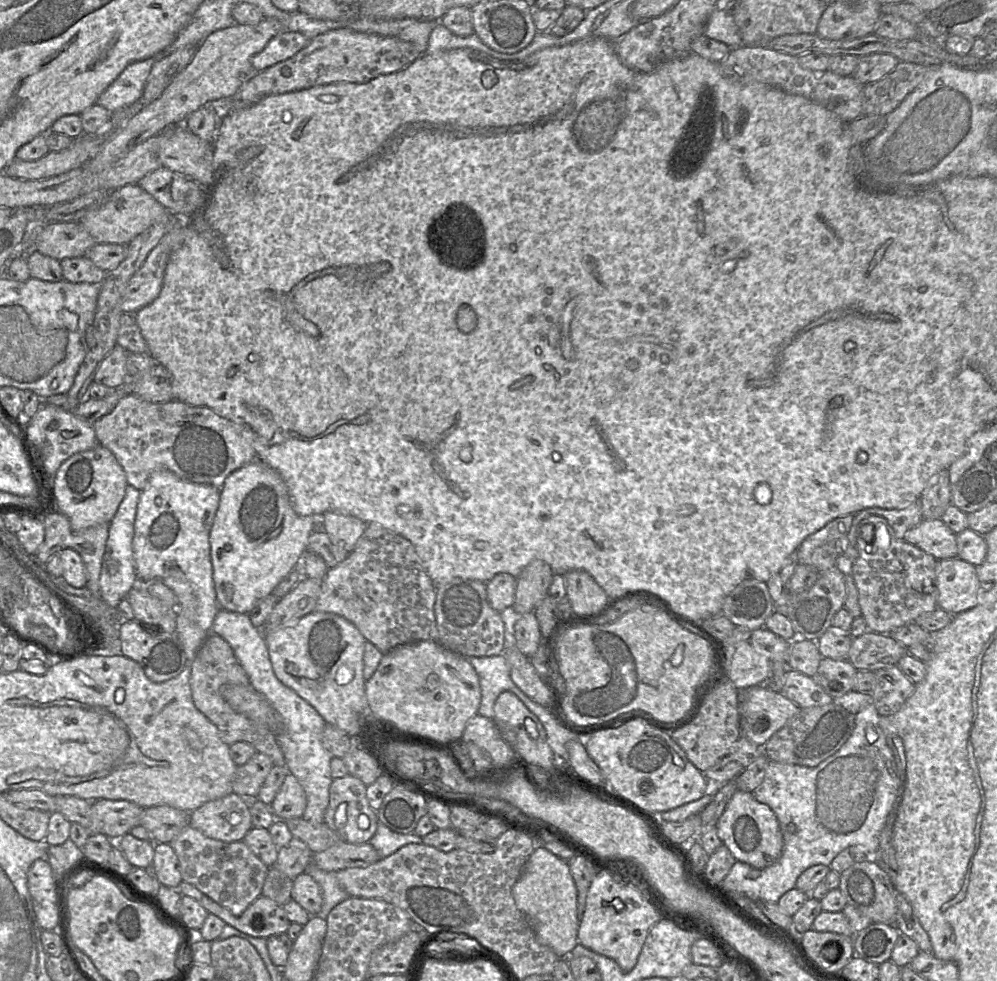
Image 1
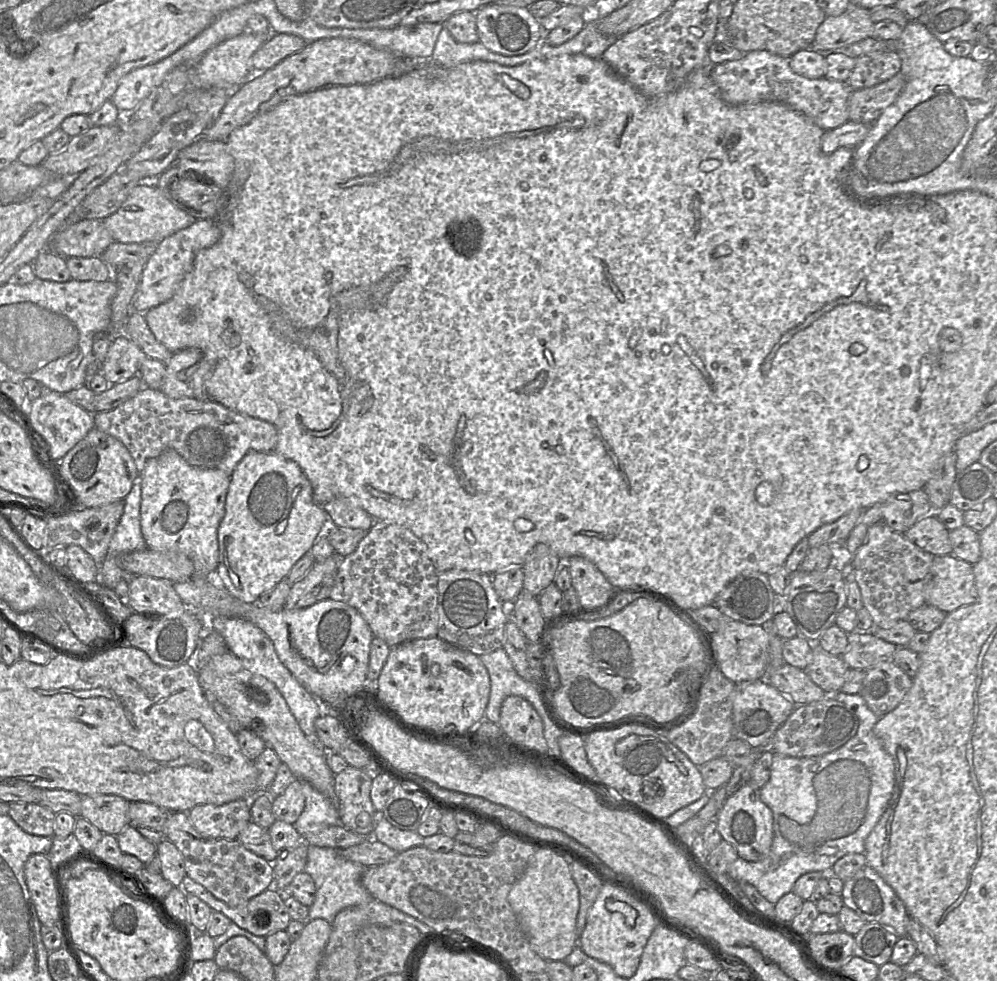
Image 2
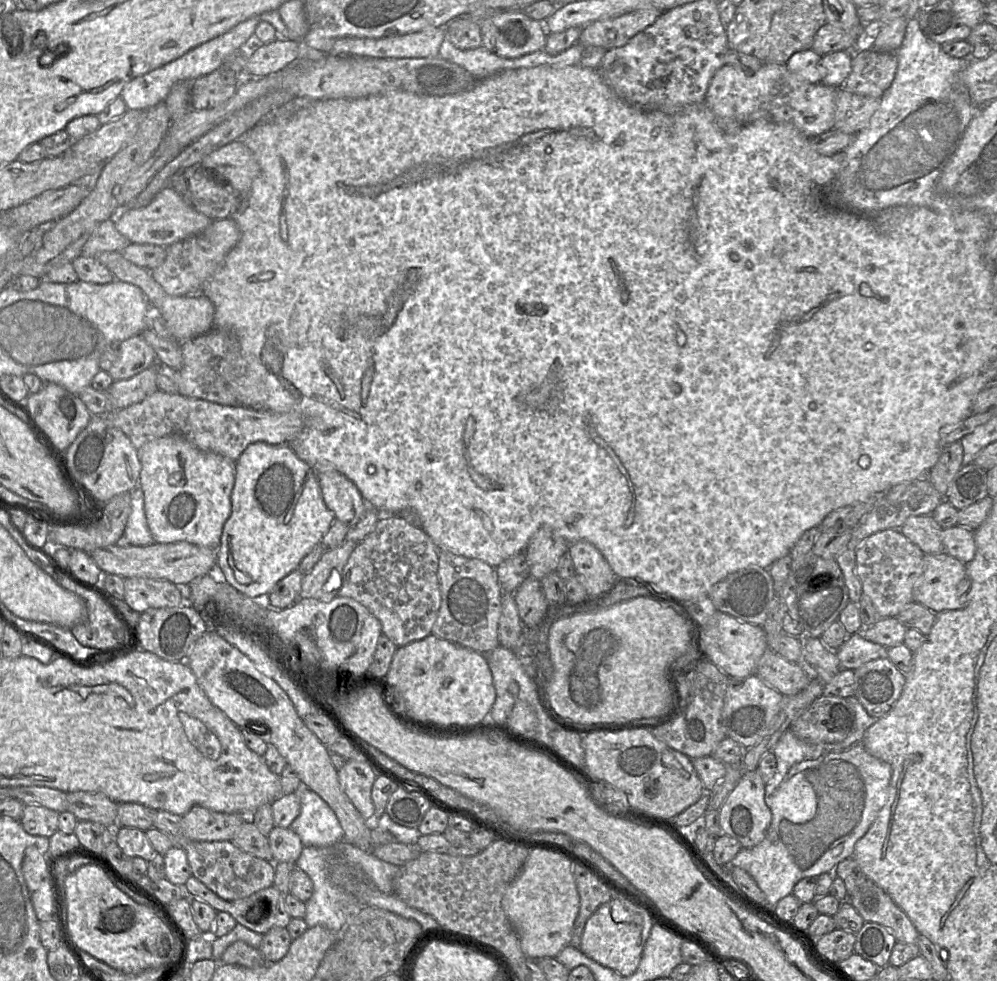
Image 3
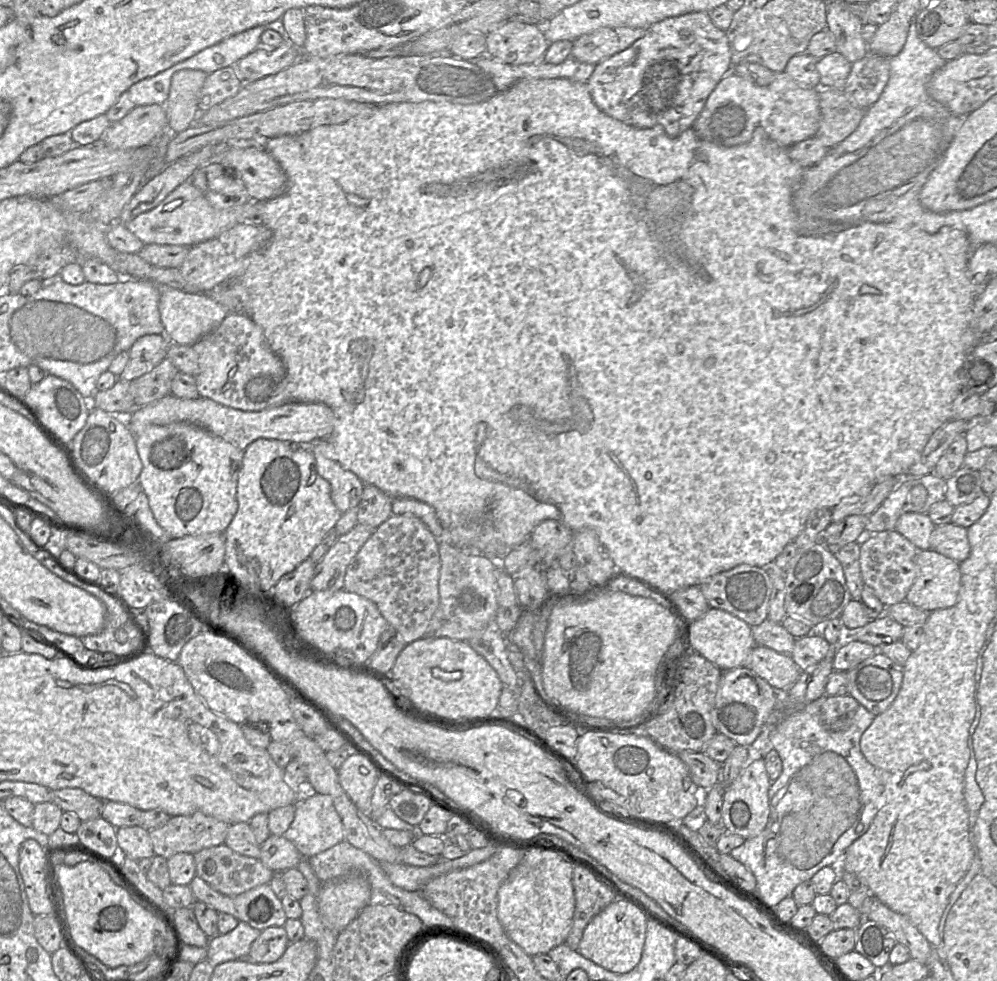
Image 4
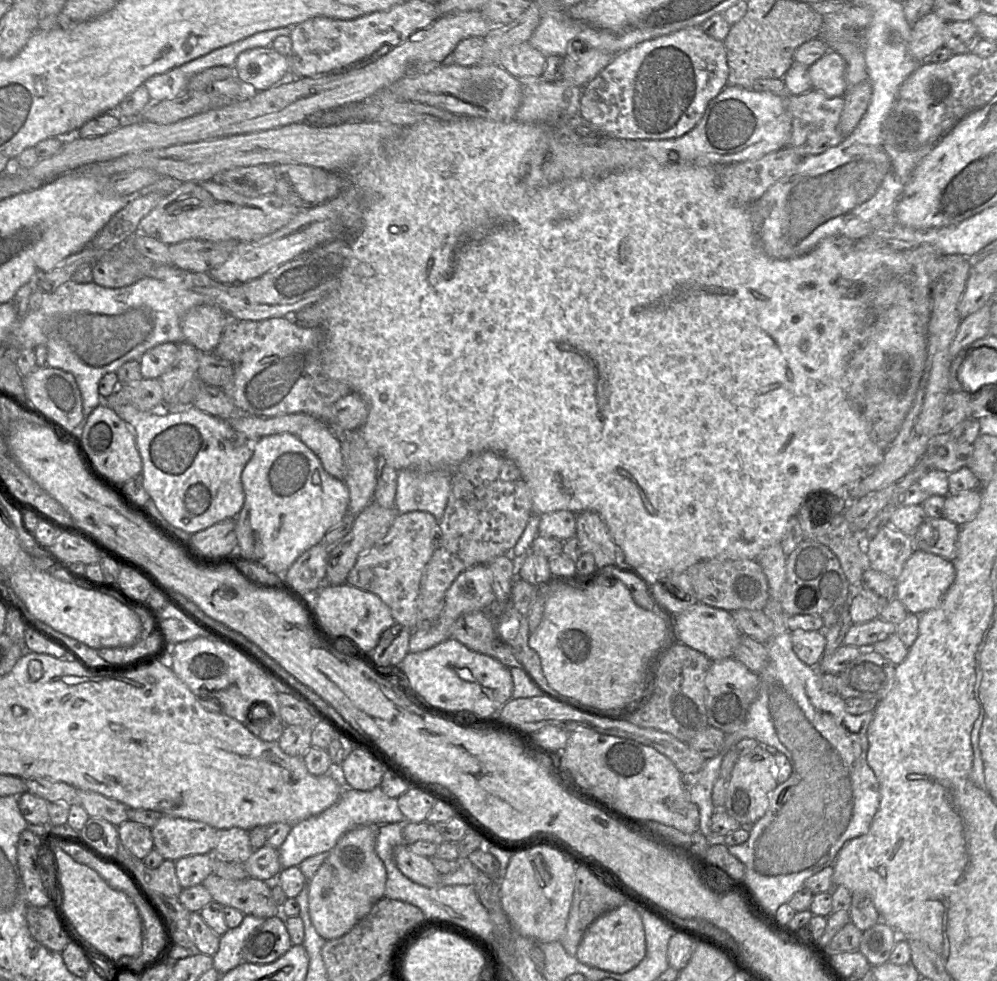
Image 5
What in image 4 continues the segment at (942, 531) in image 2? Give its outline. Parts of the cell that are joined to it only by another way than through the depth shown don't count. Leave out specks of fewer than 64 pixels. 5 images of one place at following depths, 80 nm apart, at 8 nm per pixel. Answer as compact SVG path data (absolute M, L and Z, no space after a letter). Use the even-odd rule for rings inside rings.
M907 512L899 517L894 529L917 549L930 549L930 536L935 528L927 513Z

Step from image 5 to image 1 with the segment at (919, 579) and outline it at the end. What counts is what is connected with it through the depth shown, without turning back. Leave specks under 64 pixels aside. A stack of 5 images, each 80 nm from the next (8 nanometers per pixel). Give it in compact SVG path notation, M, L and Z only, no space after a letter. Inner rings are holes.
M959 557L937 561L938 607L957 615L978 605L981 584L976 567Z

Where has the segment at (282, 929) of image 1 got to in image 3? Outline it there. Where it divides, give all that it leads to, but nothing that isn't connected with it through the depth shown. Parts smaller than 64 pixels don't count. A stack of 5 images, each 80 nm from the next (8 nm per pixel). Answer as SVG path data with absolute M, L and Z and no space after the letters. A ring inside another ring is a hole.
M192 875L188 878L183 888L189 898L197 898L201 901L205 901L217 912L229 913L237 923L261 935L266 934L274 927L287 928L290 920L292 919L286 908L284 900L285 895L274 886L264 888L246 898L235 901L227 901L220 898L216 893Z

